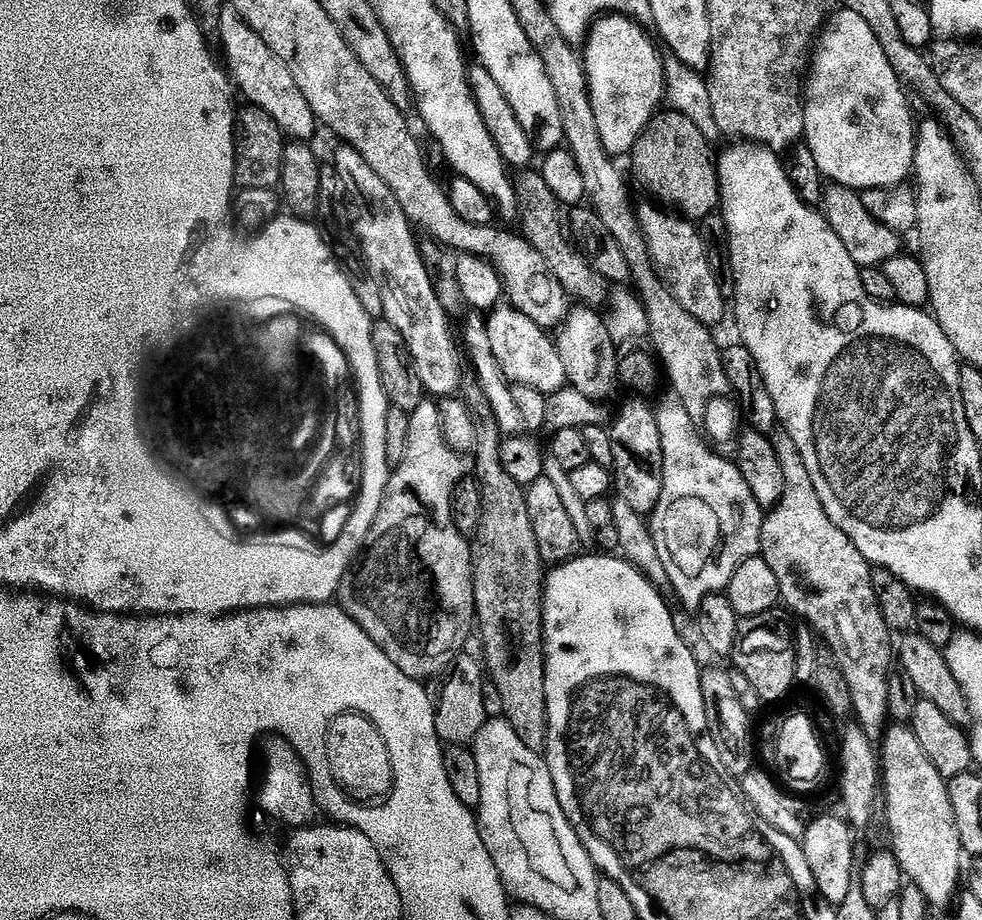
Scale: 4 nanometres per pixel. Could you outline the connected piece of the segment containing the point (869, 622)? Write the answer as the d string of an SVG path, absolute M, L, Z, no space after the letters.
M776 430L770 439L782 466L784 489L780 500L764 517L760 555L774 570L774 578L778 578L781 601L788 603L789 610L797 612L823 643L828 643L832 660L840 656L835 667L844 664L844 660L848 664L894 660L894 636L883 620L871 586L873 569L851 538L826 514L794 438Z

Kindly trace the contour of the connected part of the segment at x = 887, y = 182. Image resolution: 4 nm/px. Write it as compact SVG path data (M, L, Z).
M841 7L832 13L828 23L824 25L810 57L810 71L806 76L806 87L803 89L804 98L804 135L803 139L808 140L808 148L812 151L812 160L816 168L824 176L832 179L833 185L853 190L867 190L869 188L895 188L897 184L903 184L909 179L916 163L916 141L918 139L918 128L912 125L912 112L908 109L908 100L900 89L901 77L896 75L895 70L890 66L878 38L874 38L874 30L854 10Z

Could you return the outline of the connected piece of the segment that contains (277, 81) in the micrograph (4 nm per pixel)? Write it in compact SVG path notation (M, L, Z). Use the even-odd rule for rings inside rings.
M230 12L220 18L218 36L222 38L228 66L241 92L249 99L253 107L258 107L270 114L271 118L284 134L293 141L306 144L313 138L318 121L312 107L306 102L296 80L285 64L245 19L240 19Z

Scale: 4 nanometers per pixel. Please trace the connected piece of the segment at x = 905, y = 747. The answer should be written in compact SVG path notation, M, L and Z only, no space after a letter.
M911 730L901 736L885 735L882 740L882 792L888 795L888 832L892 835L890 851L896 855L900 870L911 883L920 887L925 899L955 901L956 887L961 887L962 849L954 826L948 785L922 754L918 738Z

